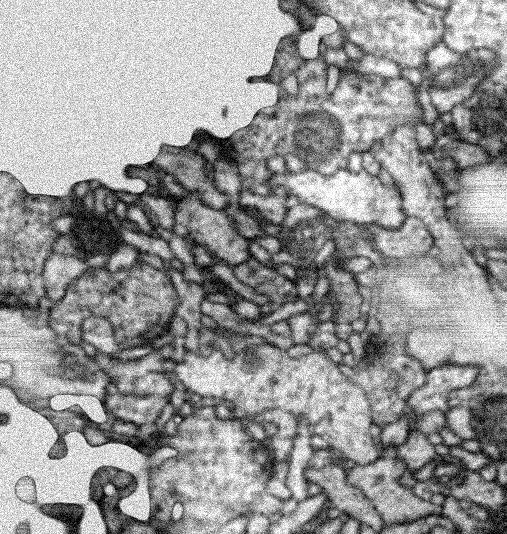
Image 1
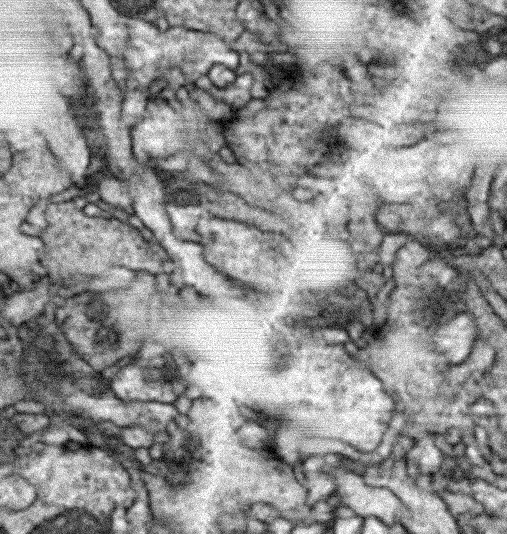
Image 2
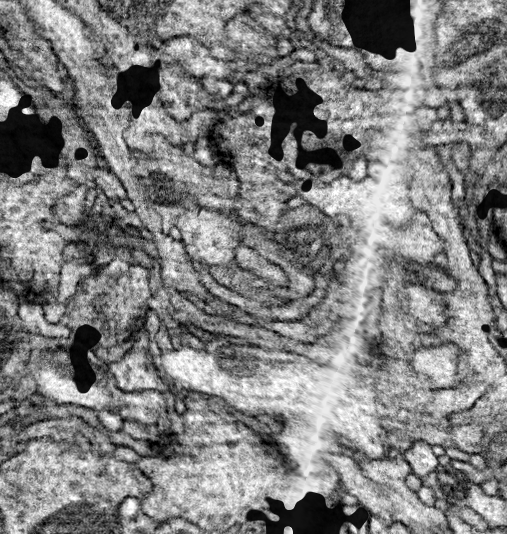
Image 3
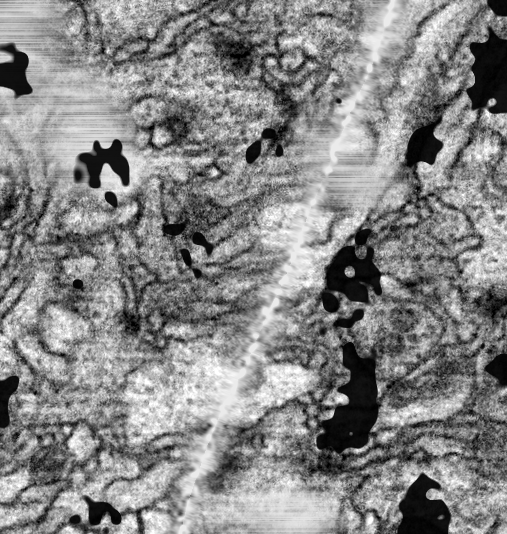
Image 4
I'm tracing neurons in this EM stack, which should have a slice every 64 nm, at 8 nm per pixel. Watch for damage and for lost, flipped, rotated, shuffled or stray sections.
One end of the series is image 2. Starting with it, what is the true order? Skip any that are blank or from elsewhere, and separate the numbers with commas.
2, 4, 3, 1

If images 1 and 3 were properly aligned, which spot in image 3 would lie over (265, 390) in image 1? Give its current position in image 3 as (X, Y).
(257, 388)

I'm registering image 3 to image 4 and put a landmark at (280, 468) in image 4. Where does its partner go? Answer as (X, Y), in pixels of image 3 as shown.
(225, 455)

